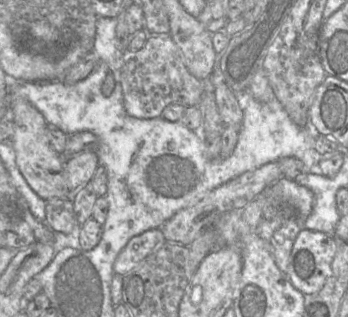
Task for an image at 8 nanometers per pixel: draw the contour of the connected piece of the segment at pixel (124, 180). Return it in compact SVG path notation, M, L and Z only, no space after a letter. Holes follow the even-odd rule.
M97 18L93 53L98 57L98 65L87 78L72 85L62 80L17 82L28 101L43 115L49 126L58 128L67 135L89 131L99 140L96 153L100 165L106 169L108 179L107 192L104 195L108 201L108 215L103 224L102 238L107 243L106 249L110 249L111 245L114 246L112 251L115 254L110 259L111 273L114 273L113 264L118 254L132 237L160 228L177 211L195 205L220 185L285 157L299 158L309 170L318 169L321 156L315 149L317 134L310 125L305 128L296 125L277 99L261 103L250 93L246 95L246 108L243 111L243 122L236 148L231 156L219 159L209 159L205 142L195 131L188 129L180 121L171 122L162 117L139 119L128 115L124 108L121 85L124 52L117 42L116 25L116 18ZM108 74L114 79L114 89L110 96L105 96L102 93L102 85Z

